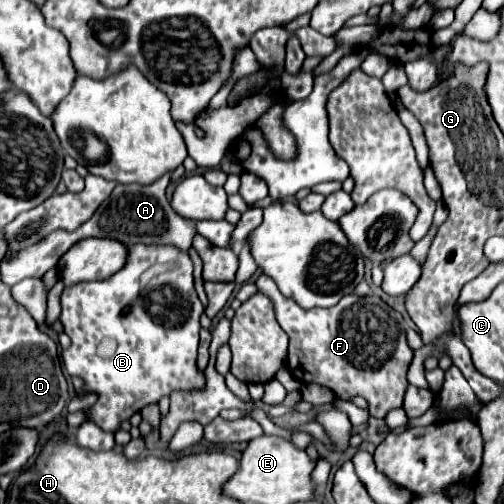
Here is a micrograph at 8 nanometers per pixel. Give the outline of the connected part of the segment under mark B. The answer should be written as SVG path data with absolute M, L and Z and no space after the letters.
M131 246L129 248L129 260L125 264L125 268L121 268L117 274L113 274L107 280L101 282L81 282L81 284L73 284L69 288L63 290L61 294L61 322L65 328L65 334L71 338L71 346L63 352L63 362L65 368L71 376L81 376L83 378L83 388L77 390L81 396L83 394L97 394L97 402L91 408L85 408L85 416L89 422L95 422L99 428L107 430L107 432L117 432L121 428L123 420L129 420L133 414L141 412L145 406L149 404L157 404L163 396L171 396L173 392L199 392L205 386L205 374L203 370L199 370L197 366L197 344L199 344L199 316L203 314L203 304L197 298L197 292L193 288L193 262L189 258L187 252L183 250L175 250L175 246Z

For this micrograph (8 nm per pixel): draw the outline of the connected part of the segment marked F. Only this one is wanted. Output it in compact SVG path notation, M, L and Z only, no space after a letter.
M261 274L255 284L275 304L277 322L289 336L287 368L291 370L291 374L299 382L327 386L341 400L349 400L351 396L363 396L369 402L371 416L375 416L375 418L385 418L389 410L395 410L395 408L403 406L403 396L405 396L405 390L409 386L407 368L411 364L413 350L409 348L409 344L405 340L405 322L403 322L403 316L397 310L393 310L389 304L385 304L375 294L365 296L365 298L361 298L357 294L349 294L333 308L303 310L301 306L297 306L295 300L285 298L279 292L279 288L275 286L275 282L271 278L267 278L265 274Z

